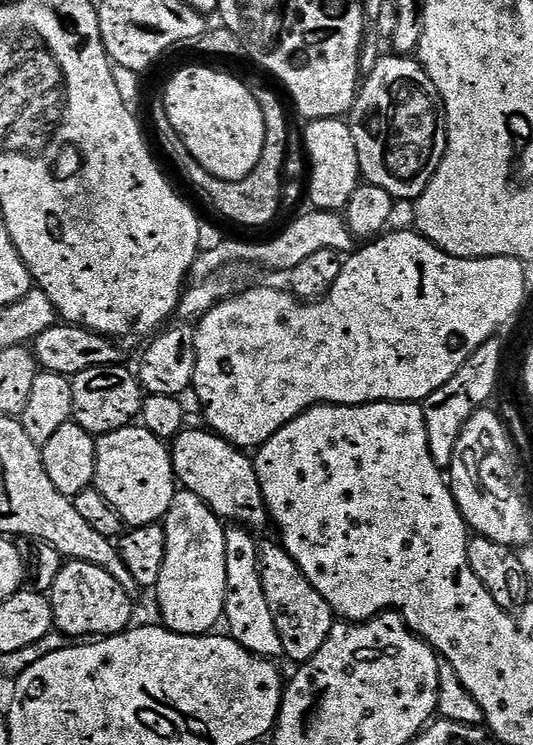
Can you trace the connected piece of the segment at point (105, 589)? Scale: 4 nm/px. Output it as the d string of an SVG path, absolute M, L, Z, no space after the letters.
M73 559L68 563L61 567L58 578L50 589L50 598L54 603L55 627L73 638L103 638L117 636L118 633L125 631L133 623L132 596L124 589L123 582L115 576L115 571L100 564L91 564L88 560Z

